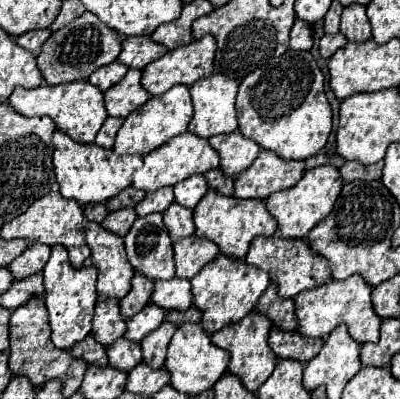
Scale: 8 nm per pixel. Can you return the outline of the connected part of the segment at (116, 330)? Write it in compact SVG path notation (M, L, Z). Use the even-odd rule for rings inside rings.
M113 297L99 299L95 317L93 317L91 335L103 345L111 345L125 331L127 331L127 319L121 315L119 299L117 297L115 299Z

